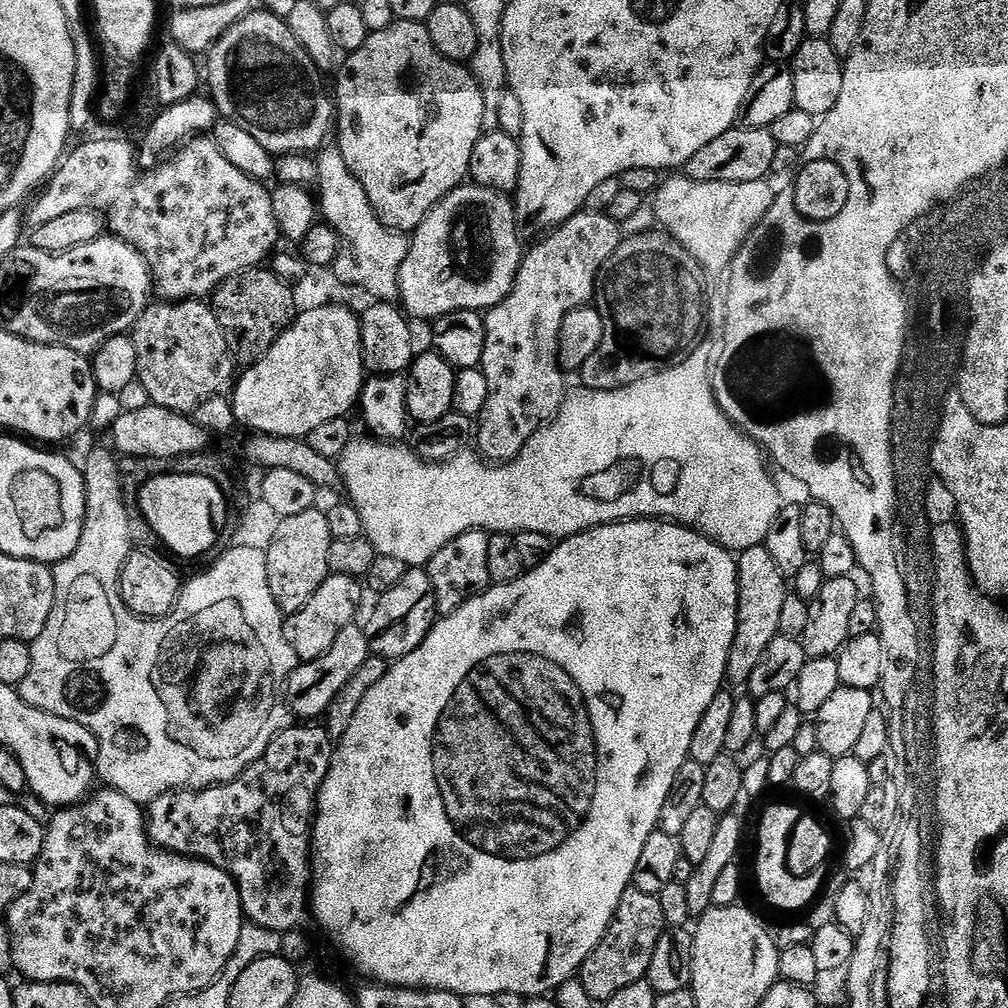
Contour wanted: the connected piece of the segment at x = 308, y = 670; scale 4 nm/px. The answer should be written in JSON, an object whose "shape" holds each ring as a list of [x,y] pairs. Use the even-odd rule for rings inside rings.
{"shape":[[[353,622],[334,638],[334,646],[322,658],[317,660],[305,660],[297,663],[294,671],[290,673],[282,689],[282,700],[288,703],[288,708],[294,715],[300,716],[301,721],[315,721],[315,716],[323,717],[334,698],[348,683],[350,678],[360,666],[369,658],[368,639],[363,627],[359,623]]]}

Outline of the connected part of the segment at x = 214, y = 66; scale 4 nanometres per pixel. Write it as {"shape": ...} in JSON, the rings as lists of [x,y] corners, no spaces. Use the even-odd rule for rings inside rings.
{"shape":[[[253,10],[247,16],[239,17],[220,41],[212,45],[206,59],[207,91],[217,113],[234,126],[242,126],[242,130],[250,133],[260,145],[266,146],[273,157],[316,154],[329,143],[328,135],[333,135],[336,122],[333,97],[329,89],[328,92],[324,89],[325,77],[291,33],[285,17],[275,16],[267,10]]]}

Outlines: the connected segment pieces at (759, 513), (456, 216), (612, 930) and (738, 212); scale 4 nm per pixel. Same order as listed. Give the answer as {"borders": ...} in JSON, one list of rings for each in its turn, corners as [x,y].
{"borders":[[[[693,350],[673,368],[667,368],[664,372],[656,372],[653,376],[642,378],[625,388],[618,390],[579,390],[573,394],[565,395],[564,403],[560,405],[555,416],[538,429],[533,436],[522,446],[522,450],[513,460],[499,466],[487,466],[475,455],[461,454],[445,460],[443,464],[425,464],[415,456],[415,453],[407,447],[397,446],[395,443],[375,442],[373,439],[360,440],[354,438],[346,446],[346,450],[340,455],[338,471],[343,487],[348,487],[347,499],[358,510],[358,518],[362,518],[364,537],[374,546],[377,556],[386,558],[398,558],[398,562],[407,564],[409,568],[424,568],[432,561],[434,554],[446,542],[458,538],[458,534],[466,534],[473,530],[495,534],[506,532],[515,534],[522,531],[534,531],[551,538],[567,538],[576,536],[579,532],[588,532],[591,528],[597,528],[603,524],[618,524],[621,520],[638,520],[641,518],[667,518],[669,521],[682,524],[685,528],[692,528],[721,544],[733,554],[739,554],[751,547],[758,547],[765,543],[774,520],[778,518],[782,501],[772,476],[768,473],[769,465],[762,455],[761,449],[753,444],[739,429],[721,414],[720,408],[712,394],[712,387],[708,381],[710,356],[699,350]]],[[[465,182],[461,184],[459,188],[455,188],[450,194],[443,196],[430,210],[428,217],[416,227],[416,231],[411,233],[408,253],[402,262],[398,277],[398,296],[400,292],[400,300],[398,299],[399,307],[403,309],[413,321],[416,319],[431,322],[435,320],[437,316],[445,316],[451,312],[483,313],[485,310],[493,308],[494,305],[501,304],[510,294],[510,290],[514,286],[516,275],[520,269],[522,259],[520,239],[522,239],[522,233],[516,226],[516,206],[511,195],[499,192],[493,188],[487,188],[475,182]]],[[[635,886],[628,887],[618,902],[618,910],[598,946],[582,962],[578,973],[579,982],[592,1002],[603,1002],[614,998],[618,990],[634,986],[634,982],[645,979],[650,970],[650,958],[654,958],[654,946],[666,931],[662,902],[659,896],[651,896]]],[[[672,174],[663,181],[654,193],[654,209],[656,223],[663,231],[671,235],[680,245],[688,244],[689,253],[696,252],[709,258],[717,258],[720,255],[724,242],[734,246],[746,242],[746,238],[766,218],[766,210],[774,206],[777,189],[768,185],[767,179],[755,180],[754,182],[694,182],[689,176]]]]}

